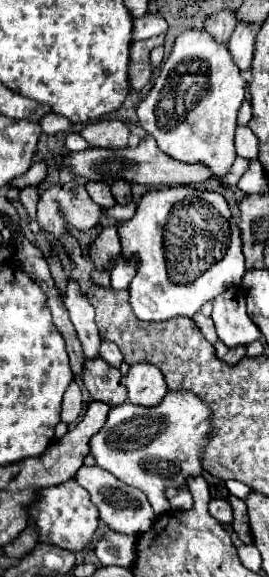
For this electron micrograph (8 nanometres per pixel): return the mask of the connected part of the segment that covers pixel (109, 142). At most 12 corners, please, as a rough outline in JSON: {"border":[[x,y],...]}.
{"border":[[119,119],[83,127],[91,147],[127,147],[129,127]]}

